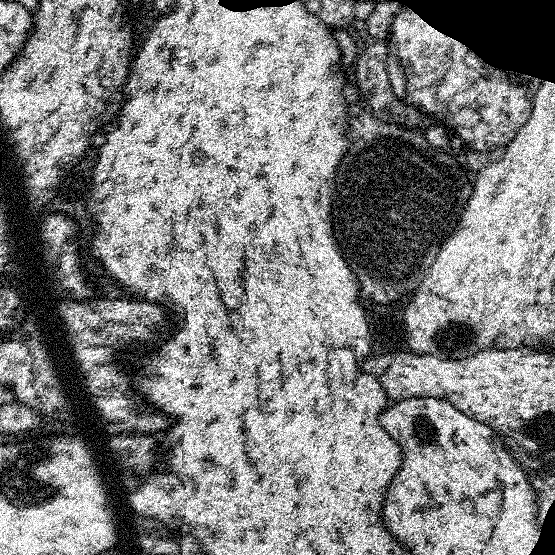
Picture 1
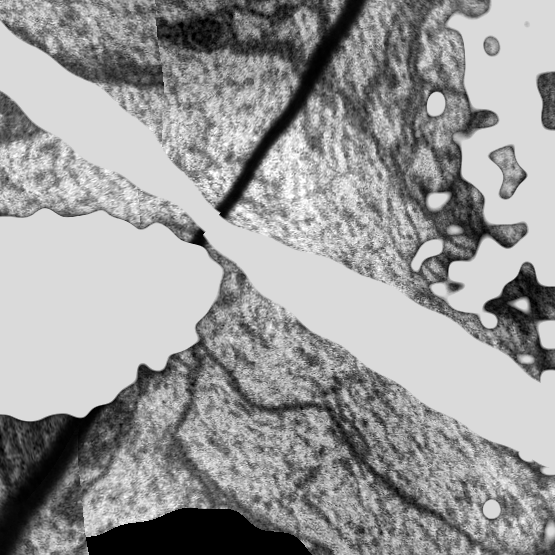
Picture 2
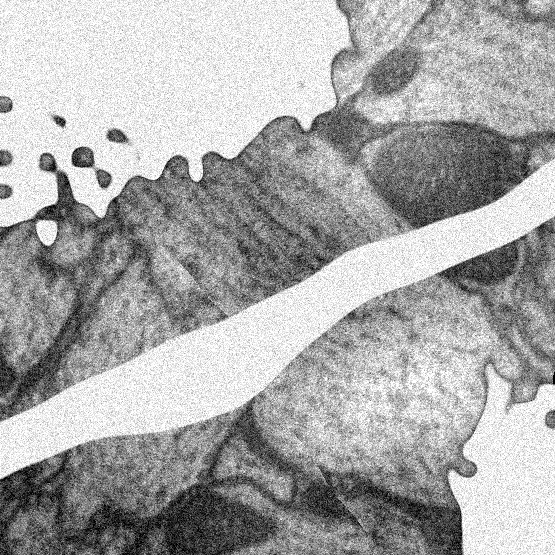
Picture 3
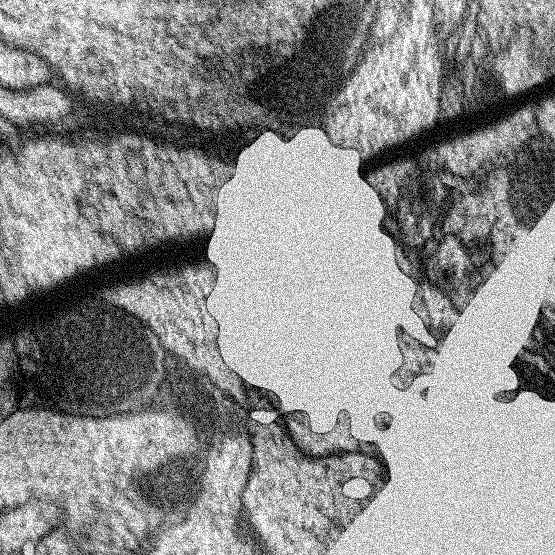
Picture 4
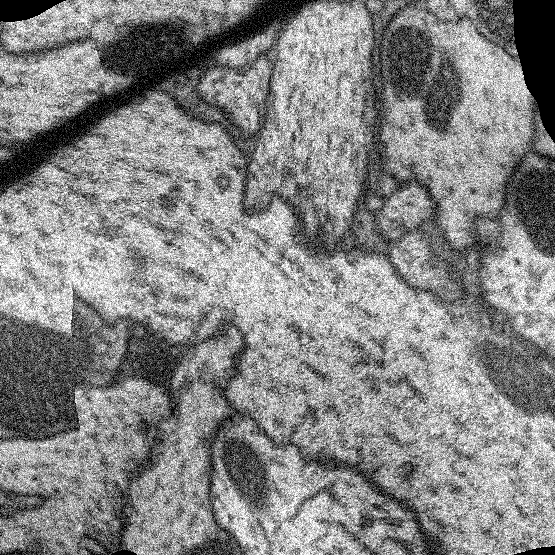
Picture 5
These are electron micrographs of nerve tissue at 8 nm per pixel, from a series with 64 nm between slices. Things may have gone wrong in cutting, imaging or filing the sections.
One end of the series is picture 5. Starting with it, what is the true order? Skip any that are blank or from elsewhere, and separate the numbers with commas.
5, 1, 3, 2, 4

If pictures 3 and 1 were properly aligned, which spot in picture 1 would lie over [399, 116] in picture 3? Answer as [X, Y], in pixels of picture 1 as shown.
[425, 298]

